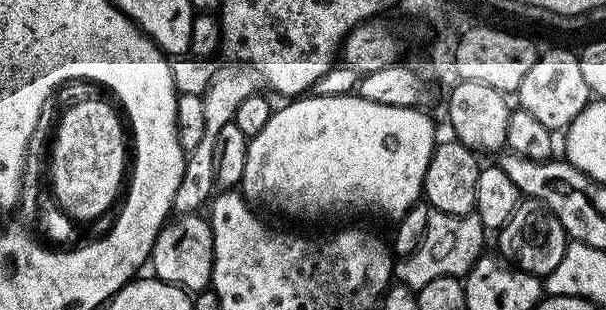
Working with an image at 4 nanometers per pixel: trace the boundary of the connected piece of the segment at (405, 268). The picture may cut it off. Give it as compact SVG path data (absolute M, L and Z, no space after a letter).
M432 210L429 214L429 226L425 226L425 238L421 238L421 246L417 246L413 254L394 261L394 279L400 284L418 290L437 278L446 276L462 278L484 251L483 235L485 235L483 223L474 211L458 216Z

